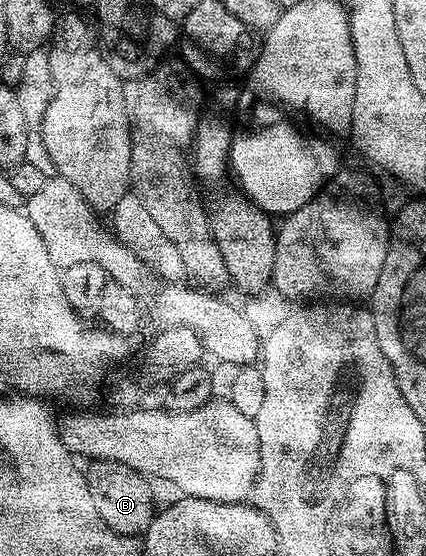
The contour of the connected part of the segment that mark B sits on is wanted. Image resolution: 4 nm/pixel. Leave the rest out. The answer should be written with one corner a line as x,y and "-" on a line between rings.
88,461
84,478
94,511
98,511
102,523
106,523
110,531
131,537
140,537
147,531
158,512
158,504
152,498
153,482
149,478
117,461

